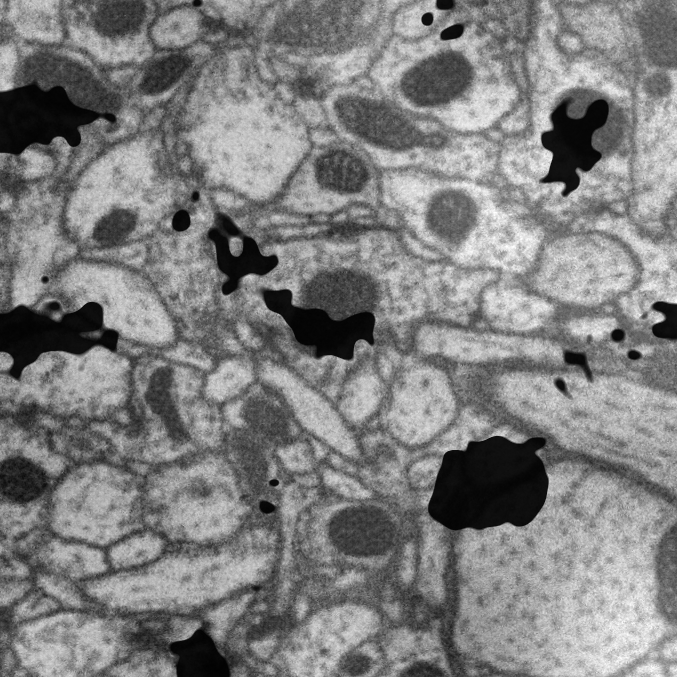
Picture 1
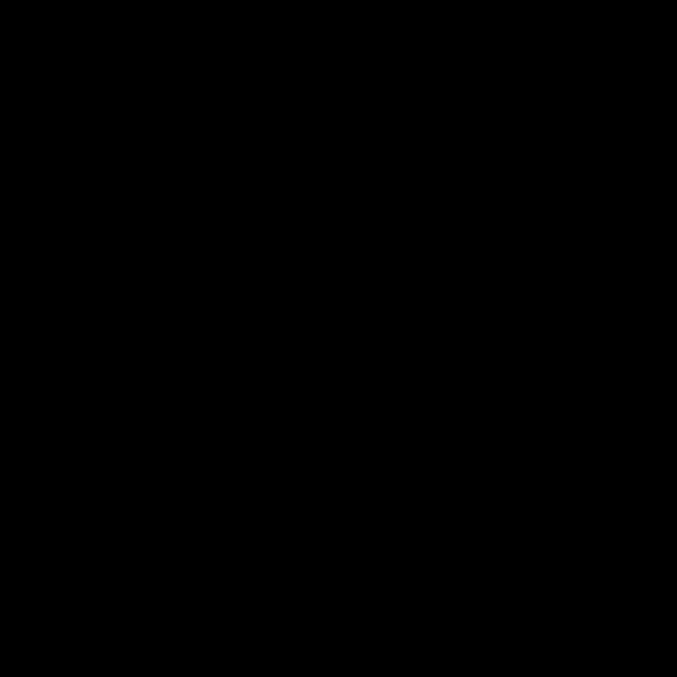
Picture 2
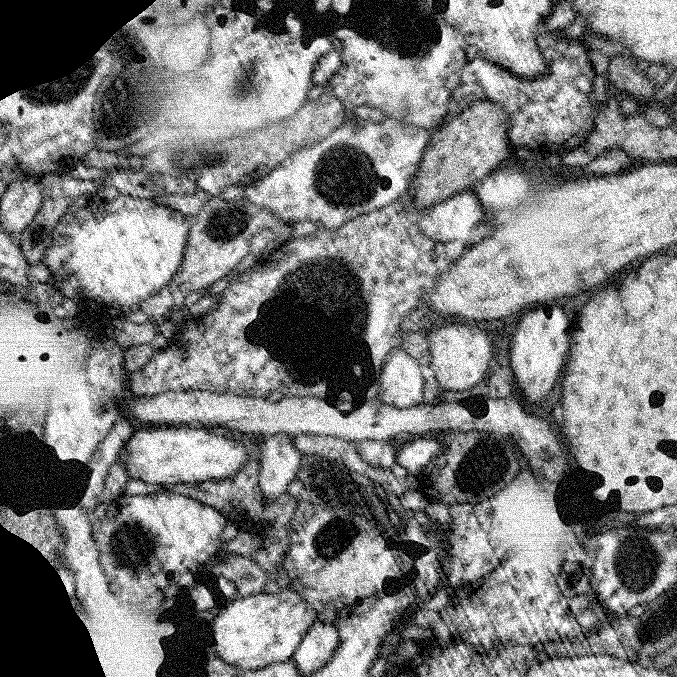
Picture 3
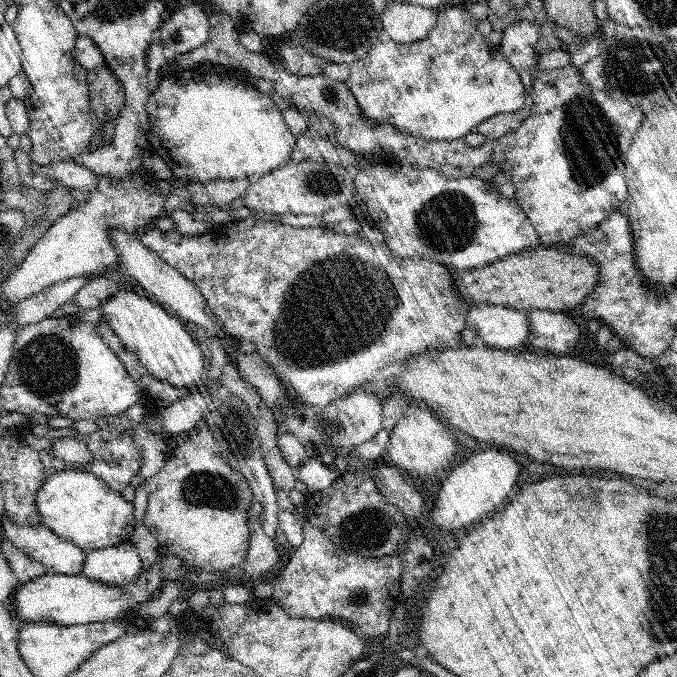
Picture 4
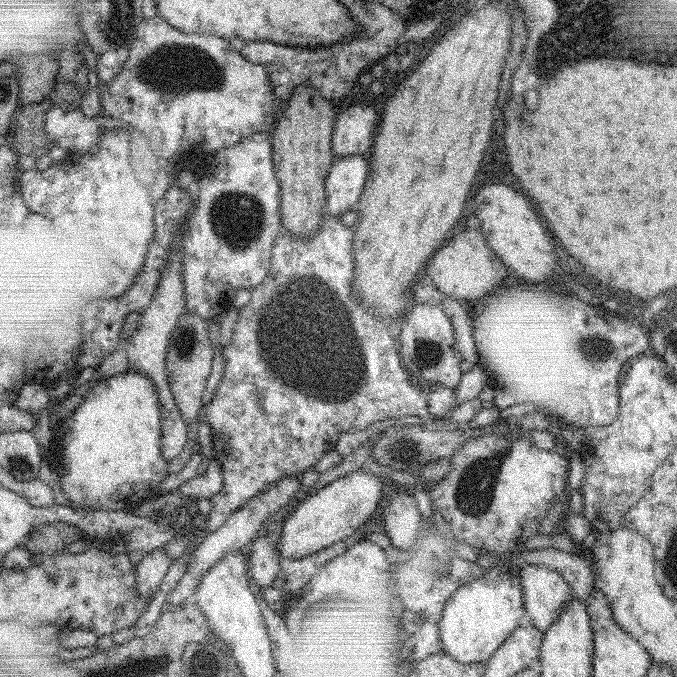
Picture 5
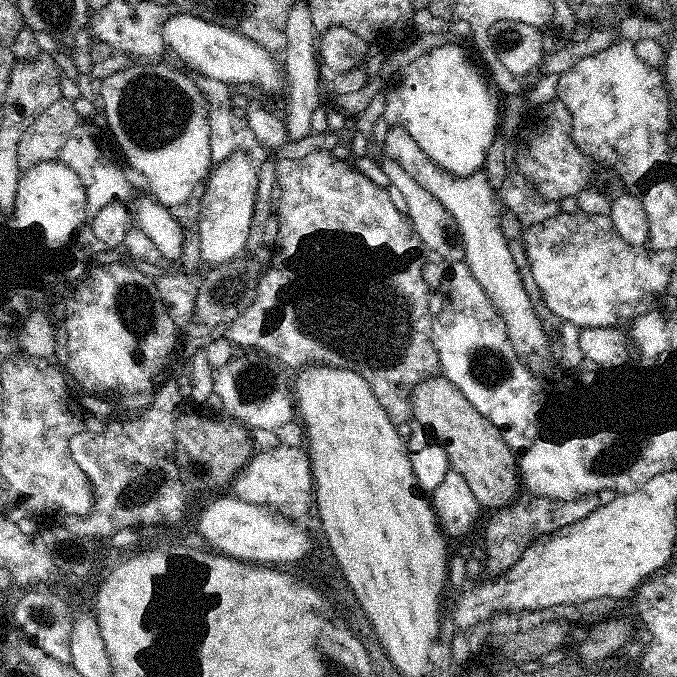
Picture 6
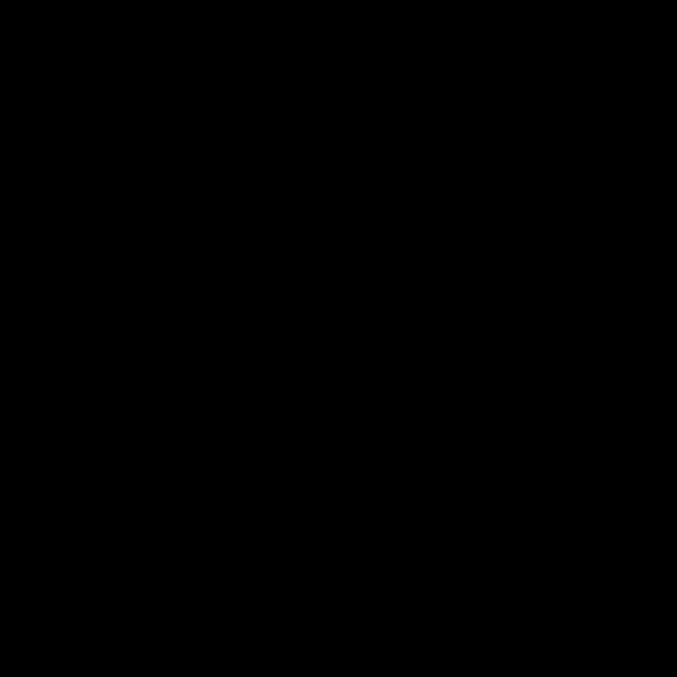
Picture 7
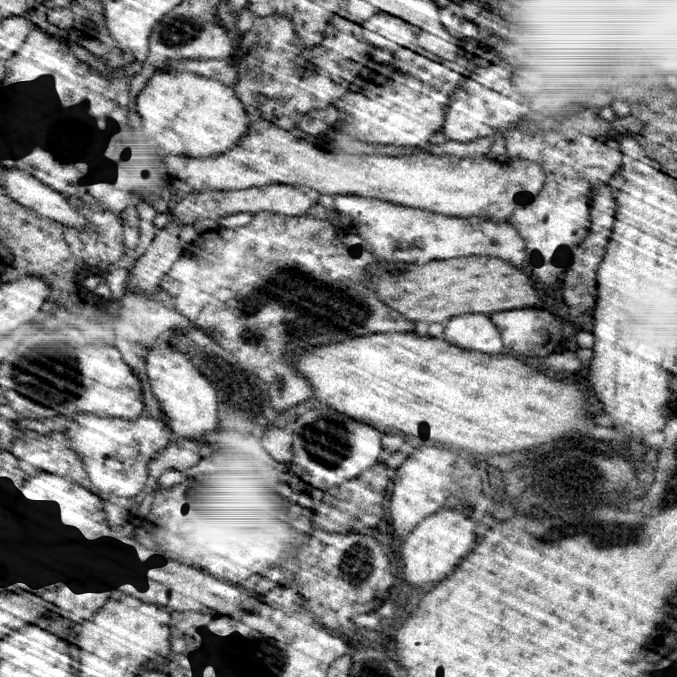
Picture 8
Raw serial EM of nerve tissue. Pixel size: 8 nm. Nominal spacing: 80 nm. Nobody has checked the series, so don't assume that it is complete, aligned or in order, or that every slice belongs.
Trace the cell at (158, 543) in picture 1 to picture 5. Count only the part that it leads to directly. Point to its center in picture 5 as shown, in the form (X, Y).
(545, 592)

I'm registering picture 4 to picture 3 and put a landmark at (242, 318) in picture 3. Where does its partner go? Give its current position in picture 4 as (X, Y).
(279, 260)

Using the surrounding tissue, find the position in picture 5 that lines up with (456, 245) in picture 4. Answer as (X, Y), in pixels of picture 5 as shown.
(259, 211)

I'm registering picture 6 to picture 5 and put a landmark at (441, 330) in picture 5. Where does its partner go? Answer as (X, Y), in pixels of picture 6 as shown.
(264, 409)

